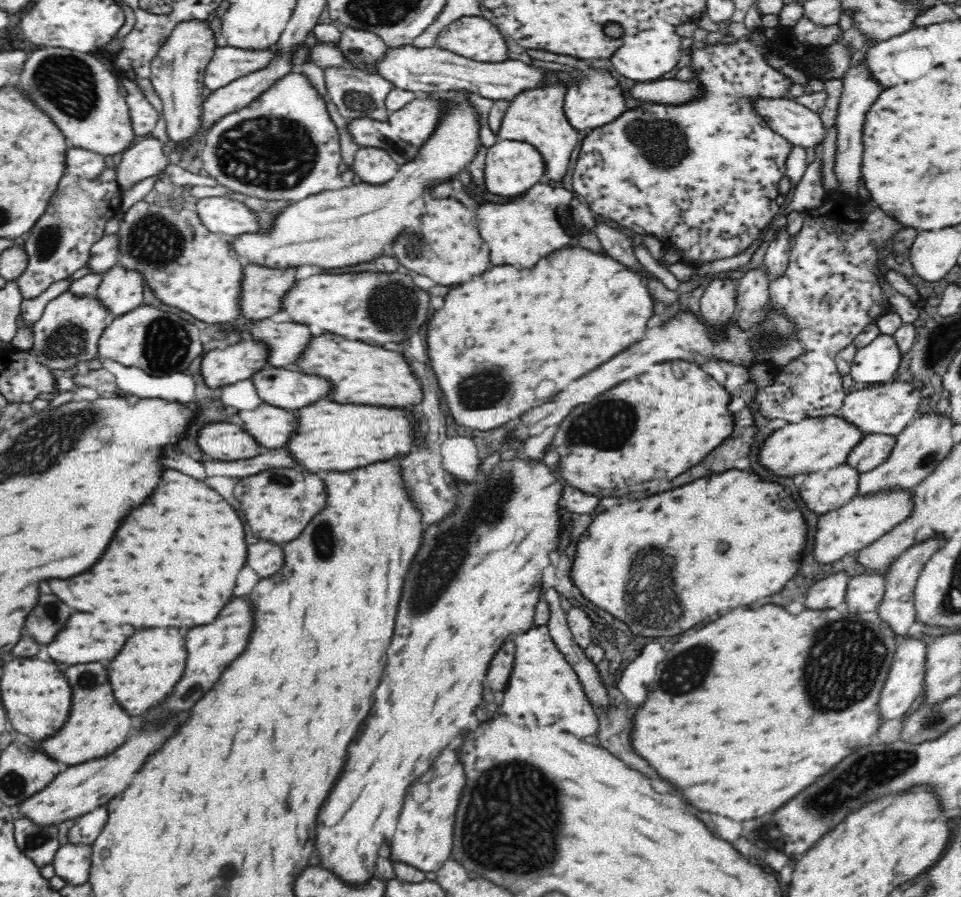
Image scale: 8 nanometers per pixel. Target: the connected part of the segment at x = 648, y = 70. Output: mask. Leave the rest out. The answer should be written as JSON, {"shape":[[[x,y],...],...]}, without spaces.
{"shape":[[[646,30],[636,36],[623,41],[618,52],[612,55],[612,66],[622,76],[636,80],[636,82],[648,82],[658,80],[678,64],[682,58],[682,38],[676,33],[657,30]]]}

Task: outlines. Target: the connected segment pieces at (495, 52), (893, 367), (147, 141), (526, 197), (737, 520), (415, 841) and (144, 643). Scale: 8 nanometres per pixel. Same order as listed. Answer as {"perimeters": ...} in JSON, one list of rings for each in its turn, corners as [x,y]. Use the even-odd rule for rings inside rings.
{"perimeters":[[[[463,16],[458,18],[458,20],[448,26],[448,32],[440,34],[440,37],[437,38],[436,46],[483,63],[510,59],[506,41],[498,27],[482,16]]],[[[878,335],[870,344],[857,349],[851,372],[853,382],[873,384],[890,382],[900,364],[900,351],[892,335]]],[[[145,138],[122,152],[114,170],[121,192],[130,190],[137,182],[158,174],[169,164],[162,144],[156,138]]],[[[547,183],[535,184],[518,200],[498,204],[487,201],[478,206],[476,218],[482,238],[490,246],[490,260],[494,266],[510,264],[516,268],[534,268],[534,264],[546,258],[550,252],[576,246],[578,238],[568,234],[570,228],[570,202],[576,196],[573,191],[564,188],[553,188]]],[[[728,470],[597,514],[576,544],[570,579],[582,598],[626,622],[634,634],[676,636],[728,608],[746,606],[780,592],[798,572],[806,536],[802,512],[780,484],[762,482],[754,472]],[[662,570],[668,572],[670,582],[662,582]]],[[[444,750],[438,756],[438,760],[434,760],[430,770],[420,776],[418,782],[428,786],[430,796],[418,805],[411,792],[406,793],[400,818],[398,818],[398,828],[392,836],[388,856],[392,858],[392,862],[406,862],[422,872],[436,872],[442,866],[442,862],[450,858],[454,814],[458,808],[462,788],[466,784],[466,774],[462,764],[458,762],[456,750]]],[[[148,628],[134,632],[122,652],[108,662],[108,676],[114,688],[114,696],[130,716],[138,716],[172,692],[174,684],[180,680],[186,666],[186,646],[184,638],[176,628]]]]}

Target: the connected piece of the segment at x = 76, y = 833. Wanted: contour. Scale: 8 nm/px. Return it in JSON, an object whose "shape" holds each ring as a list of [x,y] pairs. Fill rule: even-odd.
{"shape":[[[105,806],[75,818],[72,826],[68,828],[66,842],[74,845],[91,845],[102,832],[107,818]]]}

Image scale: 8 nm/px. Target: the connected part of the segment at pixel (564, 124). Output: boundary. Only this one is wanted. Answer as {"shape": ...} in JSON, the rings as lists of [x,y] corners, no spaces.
{"shape":[[[566,86],[526,89],[521,92],[511,100],[496,135],[500,141],[522,141],[538,149],[544,159],[544,176],[548,182],[557,182],[564,178],[570,154],[578,144],[578,131],[572,127],[564,114],[564,94],[566,94]]]}

